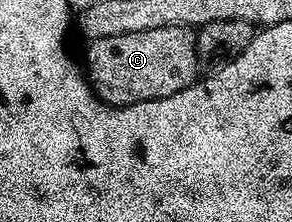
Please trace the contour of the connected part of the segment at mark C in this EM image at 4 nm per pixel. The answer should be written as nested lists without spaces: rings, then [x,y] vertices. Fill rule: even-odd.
[[[158,26],[155,30],[91,40],[84,46],[83,71],[97,97],[110,106],[179,94],[179,90],[191,86],[199,76],[197,34],[192,28]]]

